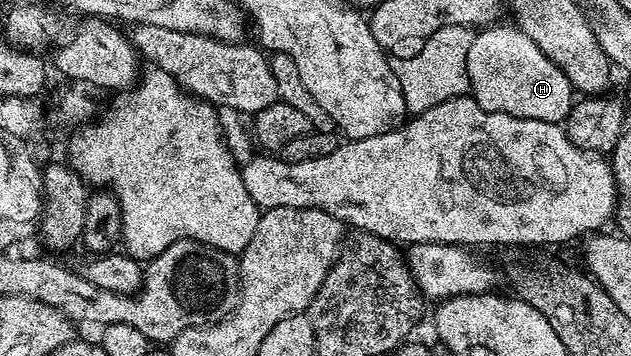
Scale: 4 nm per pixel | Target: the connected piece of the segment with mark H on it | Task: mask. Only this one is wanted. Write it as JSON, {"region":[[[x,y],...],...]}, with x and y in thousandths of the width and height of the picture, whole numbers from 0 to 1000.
{"region":[[[792,73],[769,76],[750,96],[745,149],[739,160],[746,275],[764,295],[764,306],[783,317],[892,348],[910,287],[906,230],[823,76]]]}

